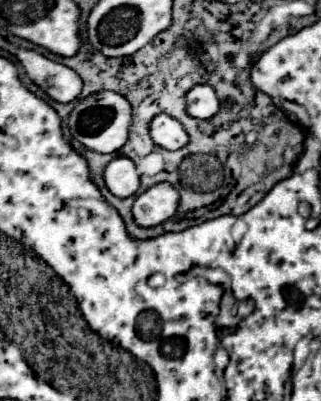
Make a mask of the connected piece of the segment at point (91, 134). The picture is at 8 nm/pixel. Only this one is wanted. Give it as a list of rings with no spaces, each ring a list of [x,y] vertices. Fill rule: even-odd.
[[[112,90],[96,92],[96,94],[82,98],[68,118],[68,128],[70,128],[72,136],[78,142],[82,142],[86,148],[90,148],[94,152],[102,152],[102,154],[118,152],[126,144],[130,124],[132,124],[130,102],[122,94],[112,92]]]

